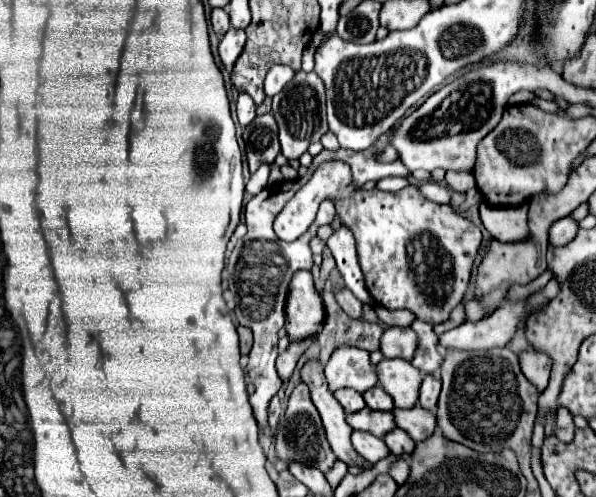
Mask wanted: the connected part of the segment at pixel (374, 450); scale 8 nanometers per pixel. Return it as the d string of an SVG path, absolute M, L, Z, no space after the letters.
M353 431L351 443L355 451L369 463L377 463L379 459L389 455L389 447L383 443L383 439L373 437L371 433L365 433L365 431Z

